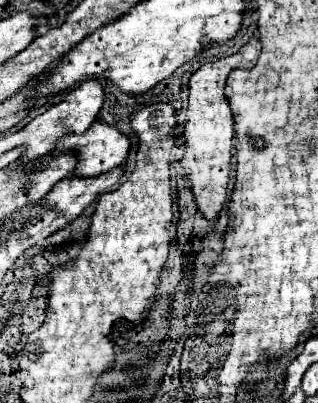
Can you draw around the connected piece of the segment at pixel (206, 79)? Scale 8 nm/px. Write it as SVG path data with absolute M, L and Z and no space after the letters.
M254 36L250 42L242 48L242 52L220 58L220 62L208 62L202 64L190 78L190 104L186 110L186 124L184 124L184 144L186 154L182 158L182 168L186 174L186 186L192 190L194 202L200 210L200 214L208 220L216 220L228 194L228 182L230 182L230 168L232 168L232 112L228 106L228 100L224 96L226 78L234 68L252 70L256 66L260 56L260 40Z

